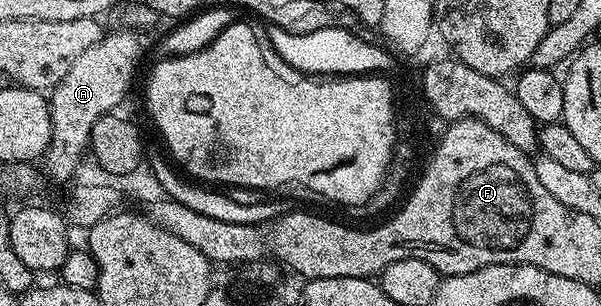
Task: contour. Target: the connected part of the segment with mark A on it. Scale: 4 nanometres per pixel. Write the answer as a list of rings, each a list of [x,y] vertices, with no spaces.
[[[108,32],[100,41],[93,43],[69,67],[65,79],[50,90],[51,142],[43,154],[42,164],[47,164],[47,173],[55,181],[67,181],[75,173],[83,153],[88,152],[91,143],[93,123],[97,119],[114,114],[115,109],[127,97],[131,80],[135,77],[135,64],[139,61],[139,41],[134,32]]]

